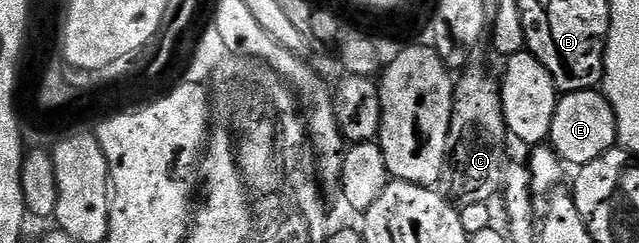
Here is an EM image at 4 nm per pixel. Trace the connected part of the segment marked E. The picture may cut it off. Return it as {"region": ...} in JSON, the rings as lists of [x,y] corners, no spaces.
{"region":[[[601,90],[568,91],[561,96],[554,114],[549,142],[565,164],[575,163],[581,169],[615,150],[619,142],[619,119],[614,104]]]}

